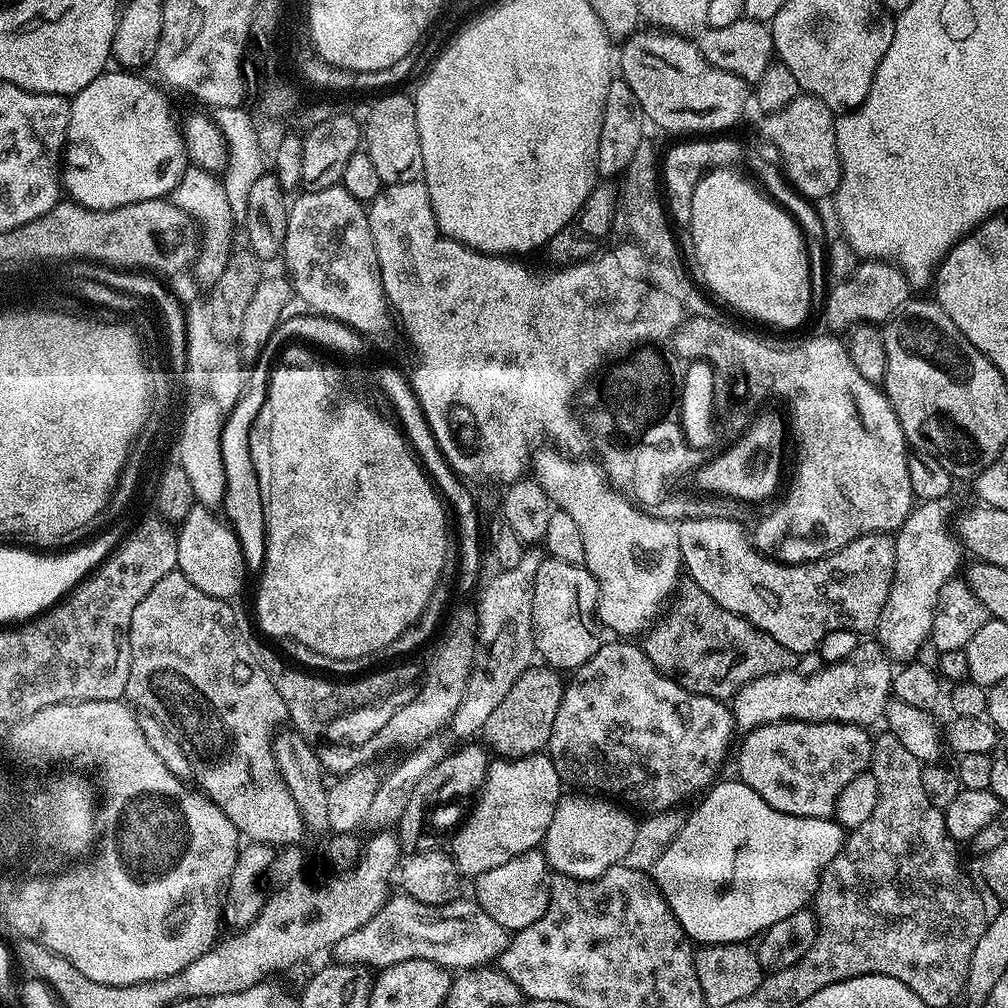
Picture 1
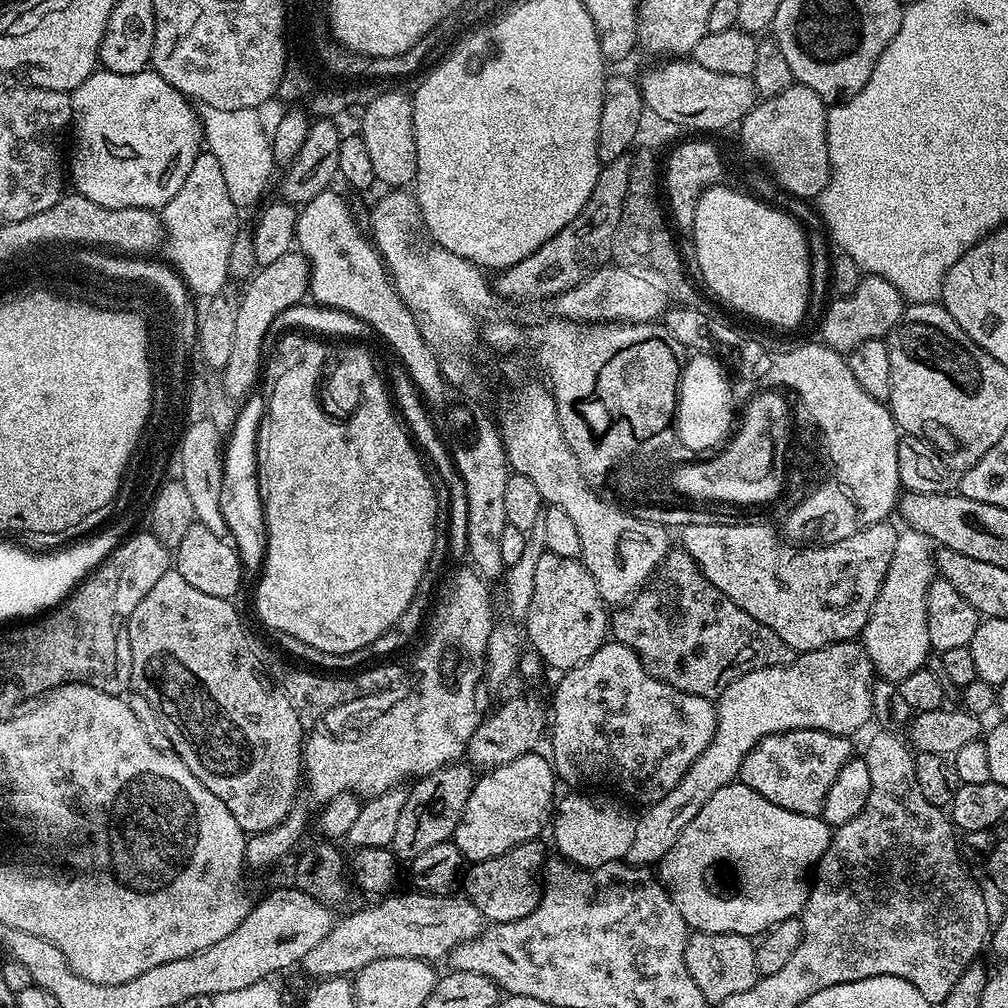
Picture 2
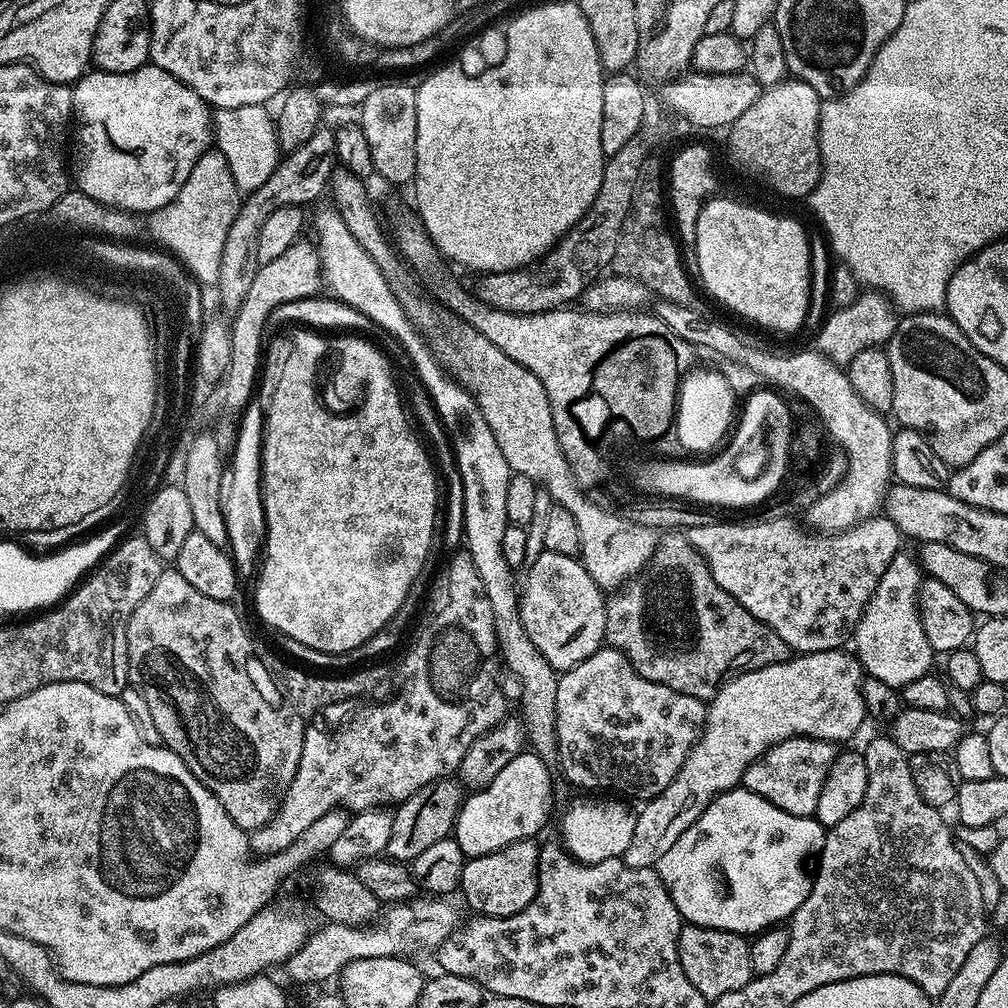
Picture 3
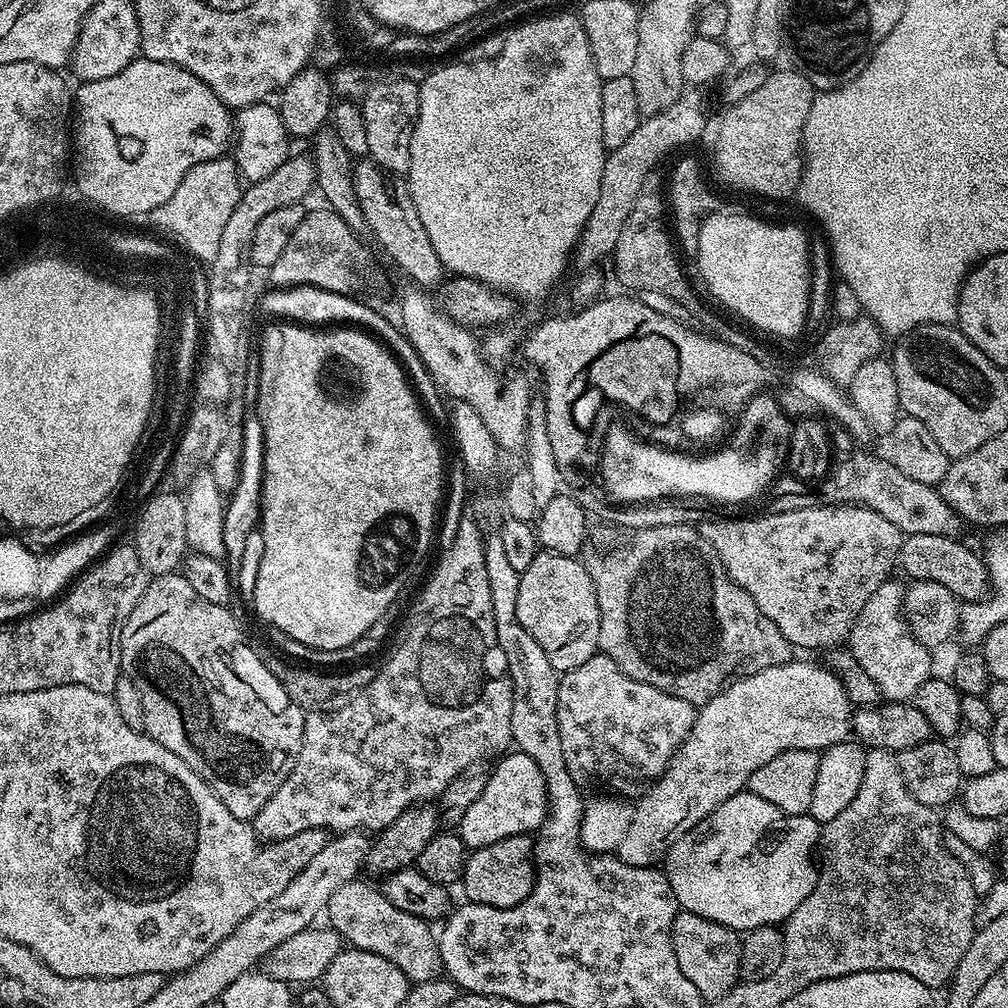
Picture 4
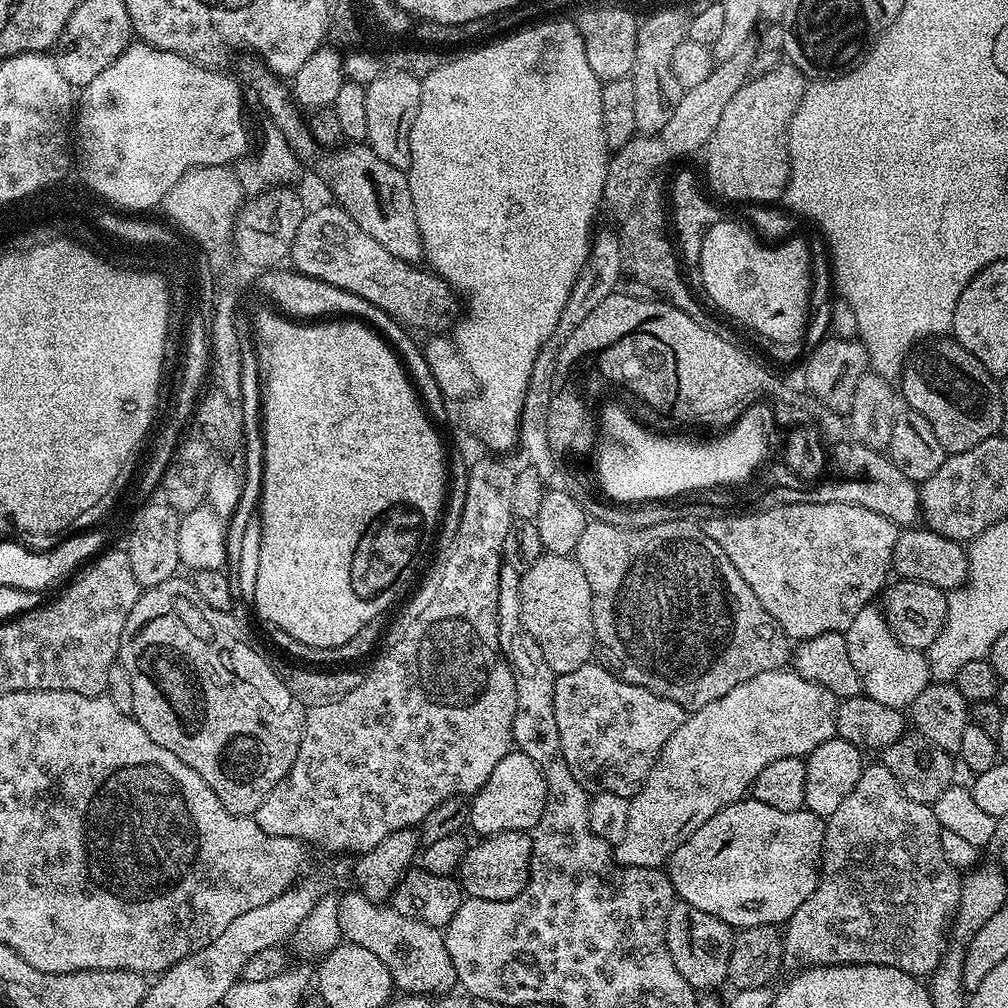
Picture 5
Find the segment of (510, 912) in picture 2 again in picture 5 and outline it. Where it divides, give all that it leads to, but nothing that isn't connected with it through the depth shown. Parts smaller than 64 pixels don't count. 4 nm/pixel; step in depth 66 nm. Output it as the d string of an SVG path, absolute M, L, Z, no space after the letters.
M506 830L485 836L469 847L466 858L460 863L460 887L468 898L482 898L490 902L506 902L510 898L518 898L528 881L531 861L532 837L528 832Z

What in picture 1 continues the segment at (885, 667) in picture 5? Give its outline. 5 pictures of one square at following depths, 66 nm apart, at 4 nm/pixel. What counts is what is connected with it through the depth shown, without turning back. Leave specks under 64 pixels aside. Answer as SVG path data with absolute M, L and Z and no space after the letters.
M938 500L917 503L894 536L894 578L886 606L882 606L880 621L874 629L874 636L880 647L896 662L915 661L919 657L916 655L919 654L920 647L929 643L938 590L942 590L942 586L953 579L961 567L961 545L955 535L947 536L950 528L944 522L944 512L940 507L942 504Z

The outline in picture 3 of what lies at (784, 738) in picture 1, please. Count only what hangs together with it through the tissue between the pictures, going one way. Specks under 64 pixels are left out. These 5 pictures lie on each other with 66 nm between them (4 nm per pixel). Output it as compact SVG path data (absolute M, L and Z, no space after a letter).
M795 736L789 740L778 742L772 748L767 748L746 770L742 784L754 794L766 798L766 802L778 806L778 810L786 810L786 814L815 817L818 794L822 794L822 782L826 782L826 774L837 755L837 745L831 740L815 740L809 736Z

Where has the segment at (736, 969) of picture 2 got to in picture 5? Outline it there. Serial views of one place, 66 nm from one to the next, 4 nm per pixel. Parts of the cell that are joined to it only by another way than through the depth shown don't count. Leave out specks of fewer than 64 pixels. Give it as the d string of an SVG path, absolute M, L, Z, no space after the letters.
M677 902L670 910L670 918L666 922L666 946L670 950L670 958L674 958L678 974L682 974L682 978L701 993L711 993L716 990L712 988L728 980L733 939L731 924L722 922L722 918L714 914L706 914L706 910L698 910L698 906Z

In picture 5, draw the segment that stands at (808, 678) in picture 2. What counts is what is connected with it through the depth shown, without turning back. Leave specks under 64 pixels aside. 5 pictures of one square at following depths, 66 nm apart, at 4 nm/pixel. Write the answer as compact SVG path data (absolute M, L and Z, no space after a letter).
M777 670L758 674L742 682L734 686L730 694L722 694L718 702L710 702L691 713L682 726L670 734L670 742L662 746L662 754L656 759L650 774L629 799L626 832L614 844L616 861L635 868L660 868L667 865L674 850L678 850L678 846L682 846L682 842L686 842L686 838L690 838L690 834L694 834L702 822L710 822L718 810L745 799L754 778L758 778L758 773L765 766L770 766L770 762L795 756L807 758L818 746L822 746L822 742L837 735L837 705L838 697L818 682L802 678L795 670Z

